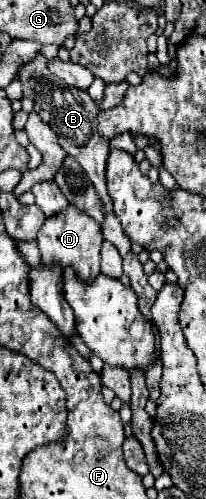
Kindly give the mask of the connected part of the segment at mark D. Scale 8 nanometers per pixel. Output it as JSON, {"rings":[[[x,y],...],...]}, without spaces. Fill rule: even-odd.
{"rings":[[[70,204],[64,212],[46,218],[36,238],[40,246],[40,254],[46,262],[58,264],[62,268],[72,266],[82,280],[94,280],[100,274],[100,244],[102,244],[102,228],[90,218],[86,212],[80,212],[74,204]]]}

